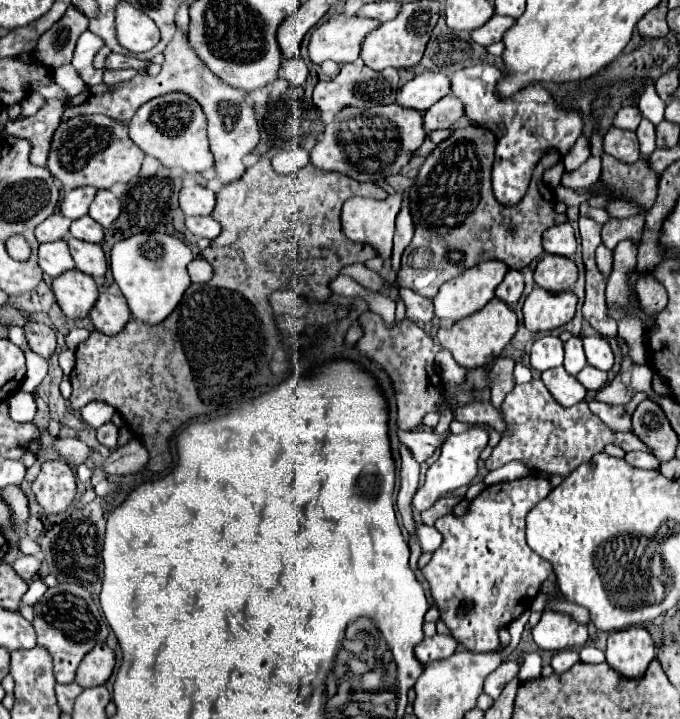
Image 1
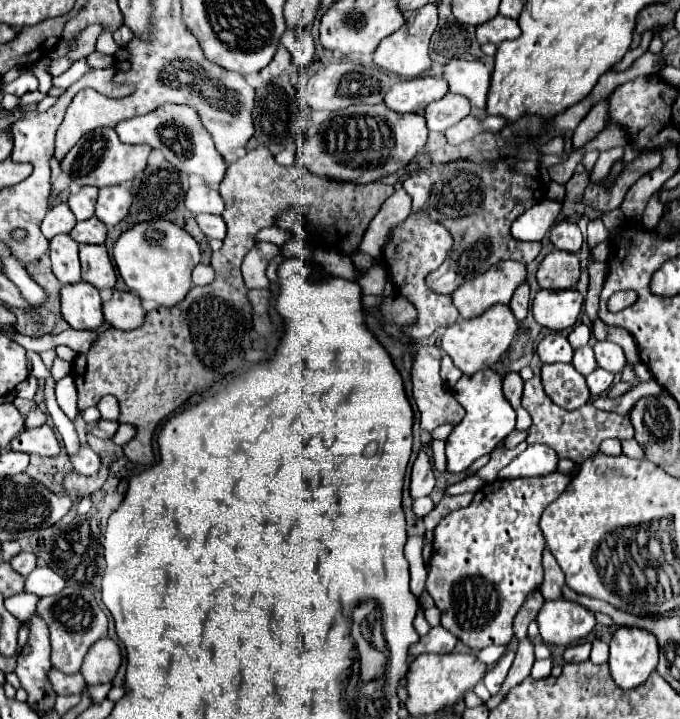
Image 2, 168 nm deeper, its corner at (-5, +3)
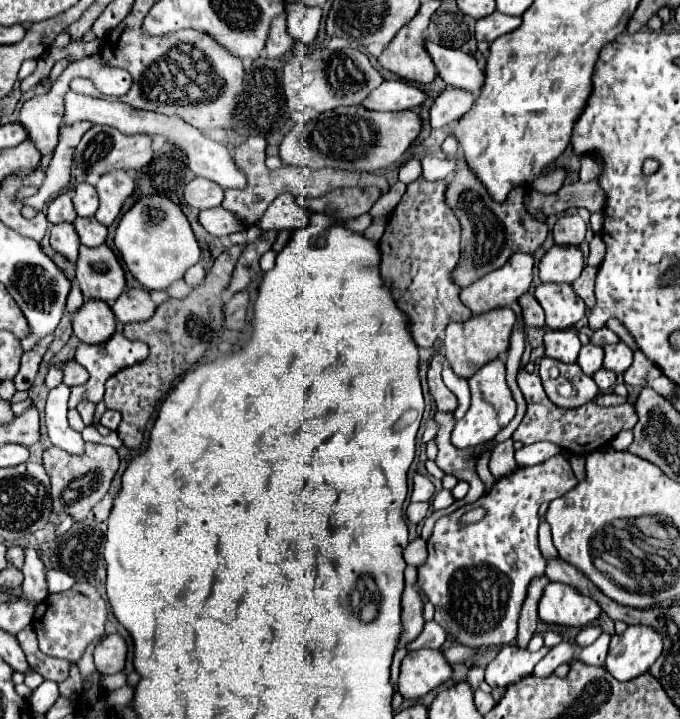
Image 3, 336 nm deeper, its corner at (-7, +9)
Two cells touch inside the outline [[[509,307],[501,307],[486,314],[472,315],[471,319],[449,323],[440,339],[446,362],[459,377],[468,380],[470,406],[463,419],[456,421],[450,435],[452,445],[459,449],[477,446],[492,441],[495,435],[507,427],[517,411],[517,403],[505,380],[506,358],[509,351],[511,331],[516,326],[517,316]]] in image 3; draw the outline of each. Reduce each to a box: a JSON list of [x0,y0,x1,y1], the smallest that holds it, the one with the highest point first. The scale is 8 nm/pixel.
[[440,307,517,380],[450,356,517,449]]

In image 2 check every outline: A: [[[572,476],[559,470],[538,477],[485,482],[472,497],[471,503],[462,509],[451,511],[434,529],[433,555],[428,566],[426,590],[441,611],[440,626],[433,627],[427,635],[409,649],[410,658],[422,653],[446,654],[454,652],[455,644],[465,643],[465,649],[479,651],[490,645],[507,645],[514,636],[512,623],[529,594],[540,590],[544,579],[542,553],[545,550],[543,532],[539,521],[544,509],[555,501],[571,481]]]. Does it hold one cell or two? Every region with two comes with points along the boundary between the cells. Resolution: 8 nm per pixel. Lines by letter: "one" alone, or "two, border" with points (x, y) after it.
A: two, border (440, 626), (446, 628), (459, 642)

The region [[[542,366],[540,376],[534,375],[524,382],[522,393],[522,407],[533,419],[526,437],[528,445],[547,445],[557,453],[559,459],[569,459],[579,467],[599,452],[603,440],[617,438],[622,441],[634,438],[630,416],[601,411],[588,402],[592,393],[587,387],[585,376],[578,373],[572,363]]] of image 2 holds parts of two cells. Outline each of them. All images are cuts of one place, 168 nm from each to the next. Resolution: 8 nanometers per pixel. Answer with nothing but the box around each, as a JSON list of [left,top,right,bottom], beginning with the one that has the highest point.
[[540,363,592,411],[522,375,634,467]]

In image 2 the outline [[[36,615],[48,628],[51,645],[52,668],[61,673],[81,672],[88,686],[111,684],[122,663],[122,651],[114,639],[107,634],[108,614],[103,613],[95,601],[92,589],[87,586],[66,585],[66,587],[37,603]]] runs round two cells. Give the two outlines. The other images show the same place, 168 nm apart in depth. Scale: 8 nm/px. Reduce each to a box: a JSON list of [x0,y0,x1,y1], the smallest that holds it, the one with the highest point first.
[[35,585,109,674],[80,636,122,687]]

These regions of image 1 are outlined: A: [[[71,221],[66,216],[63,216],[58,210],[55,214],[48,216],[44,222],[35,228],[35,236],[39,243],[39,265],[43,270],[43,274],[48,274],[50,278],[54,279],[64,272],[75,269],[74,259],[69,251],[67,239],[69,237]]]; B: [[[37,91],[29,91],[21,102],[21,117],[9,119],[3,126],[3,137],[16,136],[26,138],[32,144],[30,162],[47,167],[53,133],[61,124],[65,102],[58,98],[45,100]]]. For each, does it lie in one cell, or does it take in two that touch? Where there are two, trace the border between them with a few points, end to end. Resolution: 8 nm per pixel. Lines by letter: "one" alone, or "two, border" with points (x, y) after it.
A: two, border (66, 239), (62, 238), (39, 243)
B: two, border (45, 100), (44, 104), (32, 115), (21, 117)

